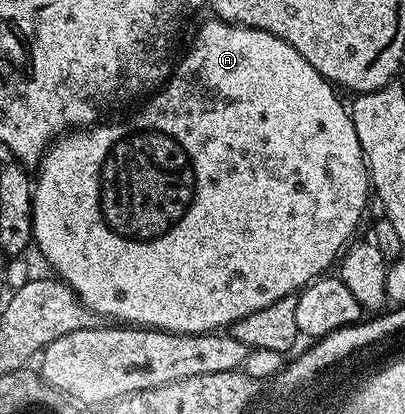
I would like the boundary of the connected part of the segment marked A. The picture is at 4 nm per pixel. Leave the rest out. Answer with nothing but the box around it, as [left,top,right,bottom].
[33,17,372,335]

